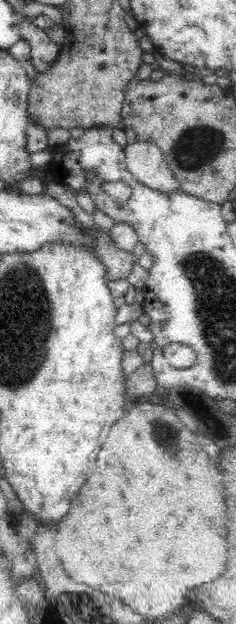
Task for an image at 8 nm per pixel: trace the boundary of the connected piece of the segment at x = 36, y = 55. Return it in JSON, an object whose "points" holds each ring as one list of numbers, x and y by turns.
{"points":[[19,16,19,33,21,34,21,40,30,43,30,63,34,70,39,73,47,71,56,58,58,58,61,51,61,45,52,42,44,30,33,25,31,19]]}

